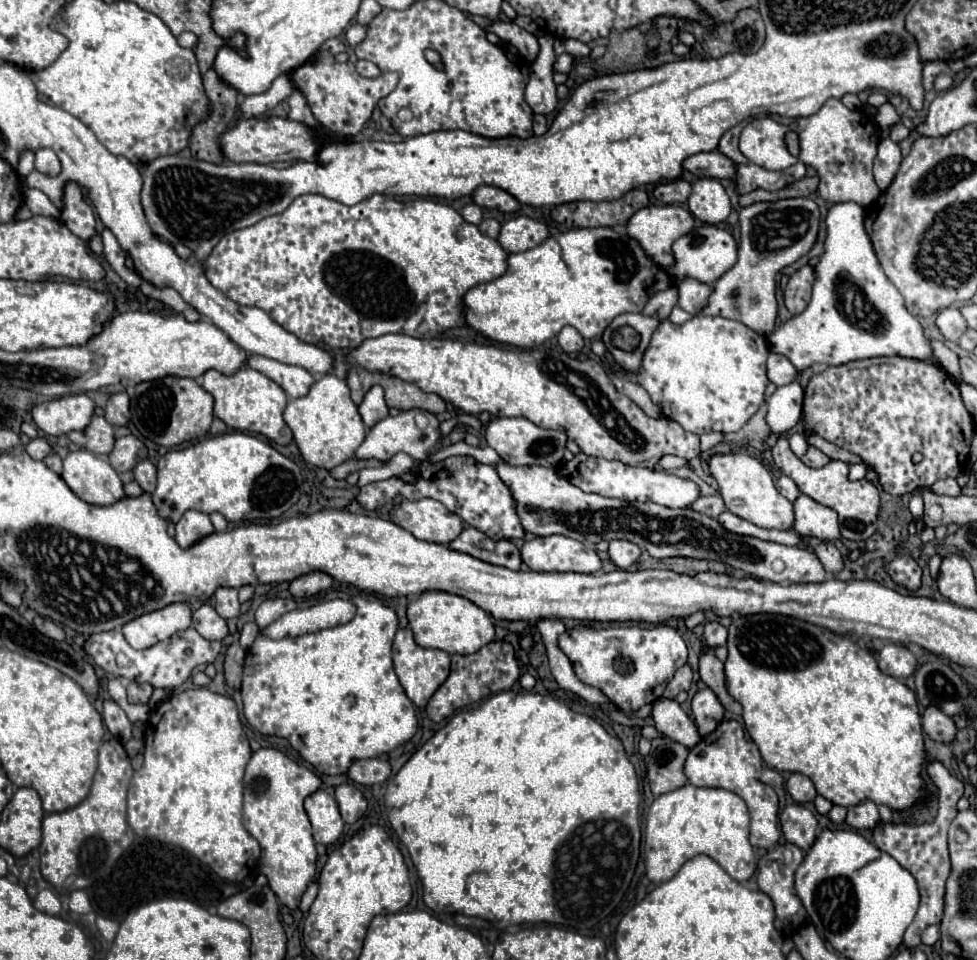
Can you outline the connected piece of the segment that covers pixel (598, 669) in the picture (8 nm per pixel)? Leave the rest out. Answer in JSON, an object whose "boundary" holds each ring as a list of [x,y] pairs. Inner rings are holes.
{"boundary":[[[669,625],[655,627],[615,627],[615,629],[589,629],[575,627],[565,631],[559,649],[573,663],[573,671],[585,685],[601,689],[623,713],[635,713],[645,703],[661,697],[675,671],[687,663],[687,645],[677,629]],[[635,663],[635,667],[631,665]],[[619,673],[629,673],[619,675]]]}

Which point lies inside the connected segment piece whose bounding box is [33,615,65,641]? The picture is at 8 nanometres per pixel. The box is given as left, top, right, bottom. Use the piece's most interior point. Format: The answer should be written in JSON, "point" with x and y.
{"point":[46,626]}

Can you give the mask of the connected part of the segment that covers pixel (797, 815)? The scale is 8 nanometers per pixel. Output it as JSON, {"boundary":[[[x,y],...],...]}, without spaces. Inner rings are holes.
{"boundary":[[[793,803],[793,805],[787,805],[779,813],[779,821],[781,821],[781,831],[785,839],[797,845],[801,851],[809,851],[809,847],[813,845],[817,837],[815,815],[809,809],[805,809],[803,805]]]}

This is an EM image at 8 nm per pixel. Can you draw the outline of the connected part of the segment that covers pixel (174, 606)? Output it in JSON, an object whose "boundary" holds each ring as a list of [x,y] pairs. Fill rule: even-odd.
{"boundary":[[[171,603],[159,611],[145,613],[123,625],[123,635],[129,645],[141,645],[147,649],[177,631],[183,631],[191,625],[191,609],[187,603]]]}

